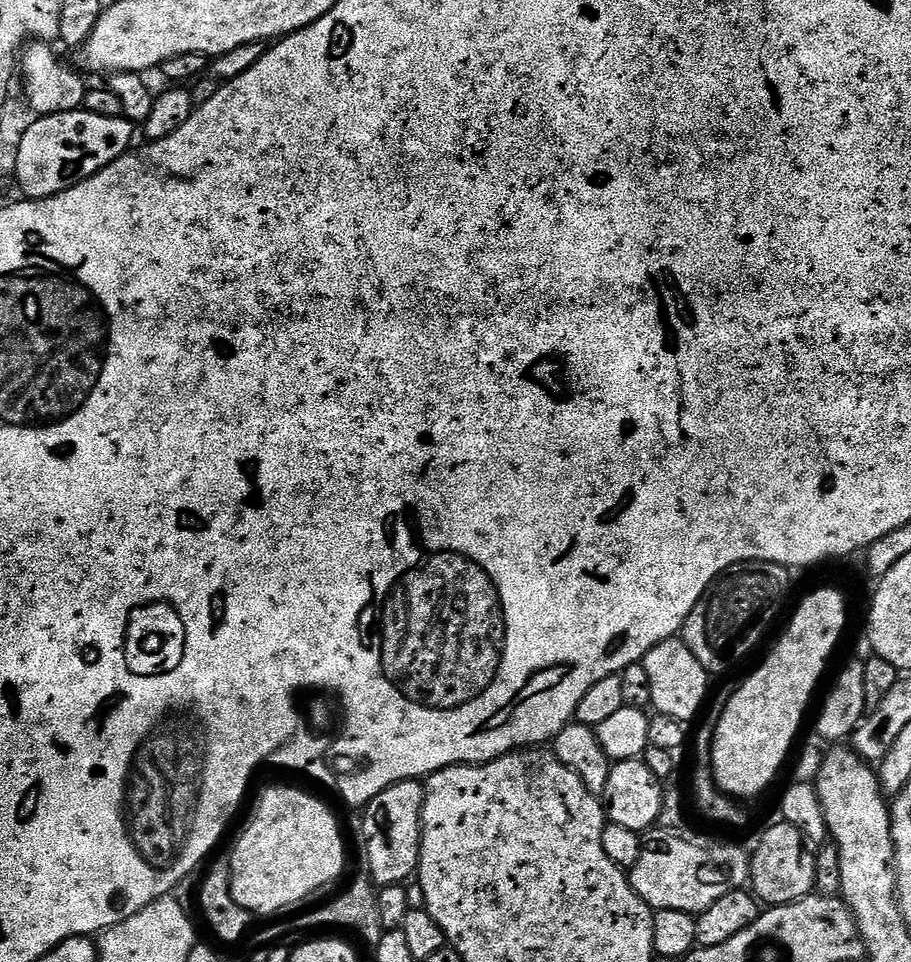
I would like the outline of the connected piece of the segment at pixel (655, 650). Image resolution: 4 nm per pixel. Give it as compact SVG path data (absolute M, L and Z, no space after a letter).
M683 639L663 640L644 655L642 662L646 666L646 675L650 678L651 707L656 712L681 722L695 721L710 695L710 674L702 666L702 662L694 658L691 650L684 645Z

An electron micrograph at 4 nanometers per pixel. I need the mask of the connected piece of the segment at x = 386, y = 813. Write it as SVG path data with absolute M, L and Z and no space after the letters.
M419 779L403 780L363 805L364 860L373 885L404 884L417 875L420 867L420 815L424 805L424 785Z

